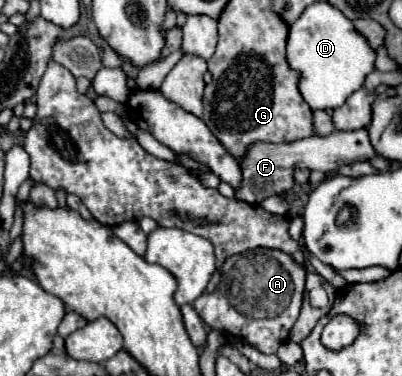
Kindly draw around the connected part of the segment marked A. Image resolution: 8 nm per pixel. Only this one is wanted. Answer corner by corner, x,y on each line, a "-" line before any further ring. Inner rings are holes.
253,249
233,255
223,263
223,287
227,291
225,295
213,291
195,299
193,307
199,317
209,325
209,329
241,337
261,353
277,353
277,349
289,339
289,331
299,317
305,269
281,251

